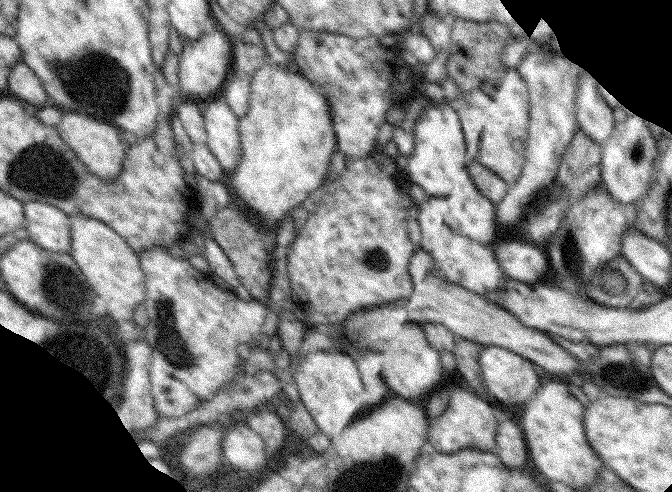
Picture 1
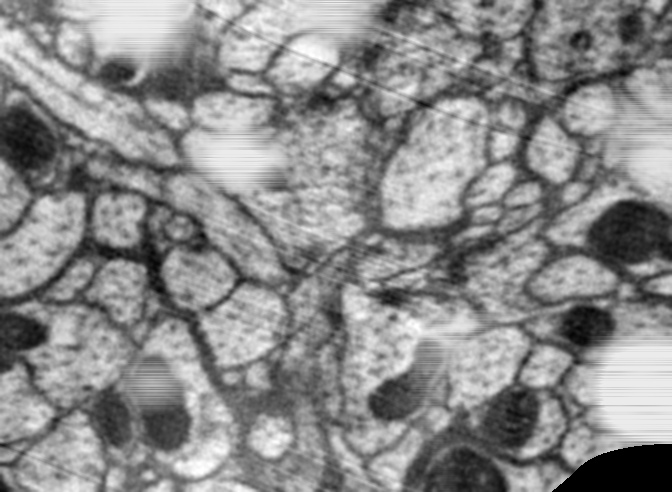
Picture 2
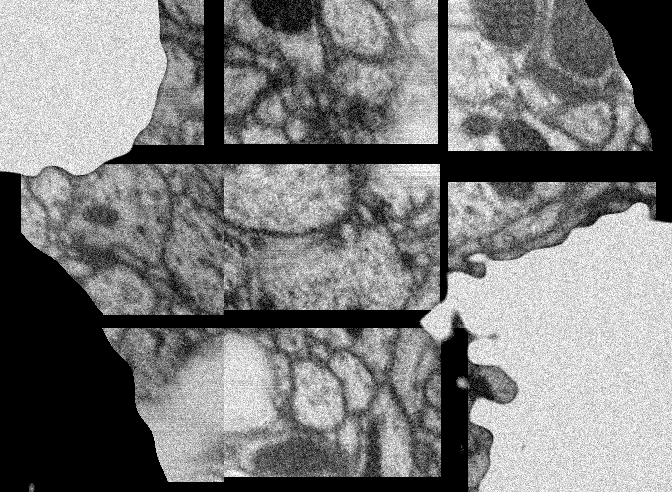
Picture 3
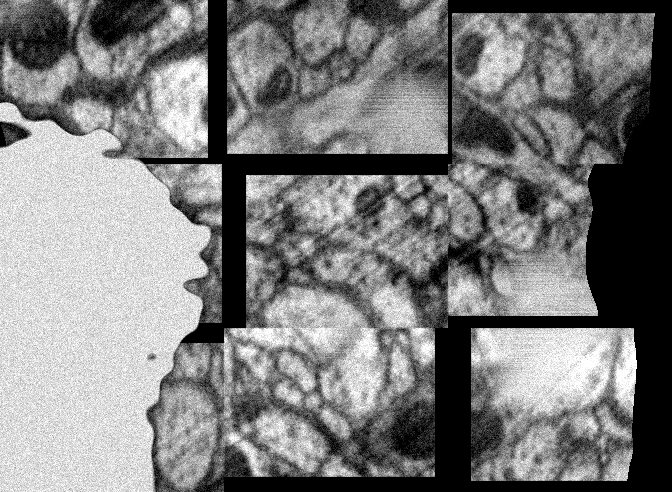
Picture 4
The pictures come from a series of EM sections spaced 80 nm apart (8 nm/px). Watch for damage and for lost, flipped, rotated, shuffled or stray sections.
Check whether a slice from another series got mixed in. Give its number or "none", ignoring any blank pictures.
none

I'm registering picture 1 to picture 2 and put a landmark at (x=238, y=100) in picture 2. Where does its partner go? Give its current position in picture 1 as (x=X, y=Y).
(x=475, y=197)

